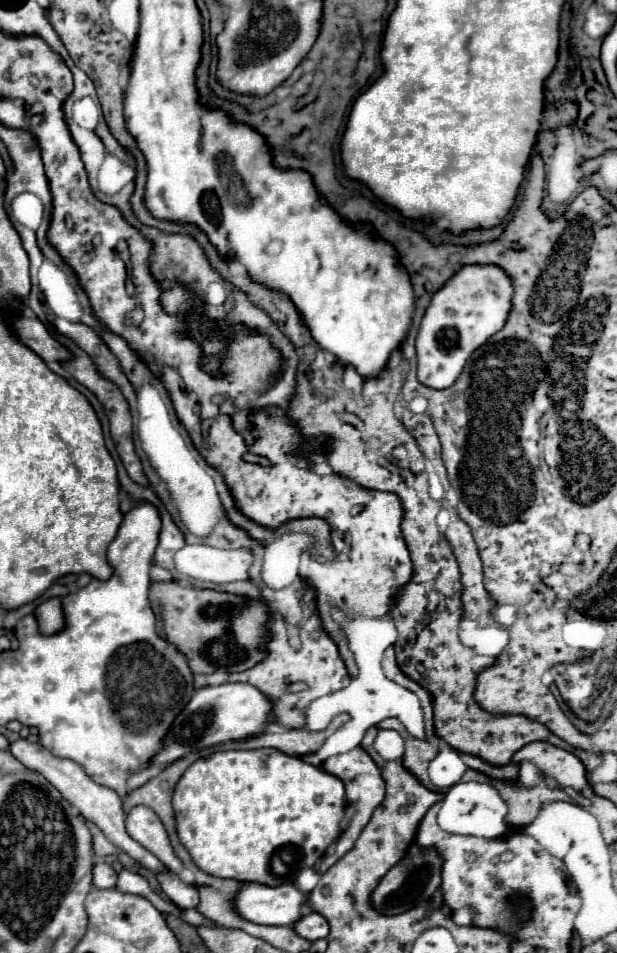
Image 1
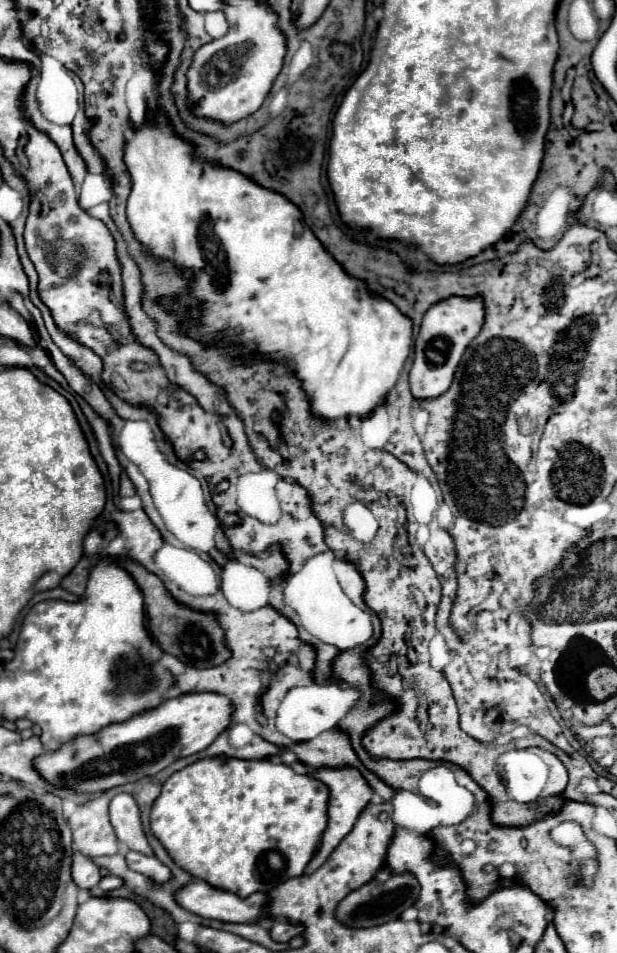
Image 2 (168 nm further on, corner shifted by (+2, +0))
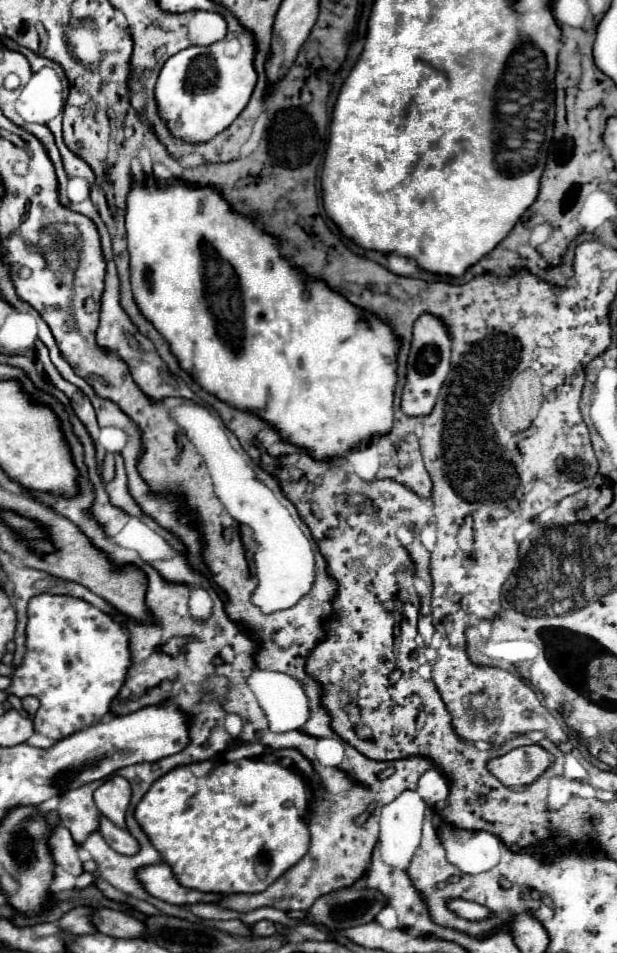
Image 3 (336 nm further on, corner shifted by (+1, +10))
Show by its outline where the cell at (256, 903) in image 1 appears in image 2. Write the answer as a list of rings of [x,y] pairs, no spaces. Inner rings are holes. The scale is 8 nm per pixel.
[[[191,879],[185,887],[175,891],[175,901],[183,909],[207,917],[229,923],[257,923],[263,917],[263,907],[269,901],[267,893],[253,893],[245,899],[215,889],[201,879]]]

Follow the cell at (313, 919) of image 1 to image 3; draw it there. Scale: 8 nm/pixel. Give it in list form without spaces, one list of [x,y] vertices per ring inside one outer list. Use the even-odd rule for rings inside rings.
[[[266,919],[254,923],[252,929],[254,929],[254,937],[268,937],[268,935],[276,933],[276,925],[272,921],[266,921]]]

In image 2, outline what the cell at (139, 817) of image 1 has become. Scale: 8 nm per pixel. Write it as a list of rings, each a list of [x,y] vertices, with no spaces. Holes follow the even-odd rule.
[[[117,793],[109,803],[109,821],[113,823],[113,831],[117,831],[119,843],[127,849],[139,851],[143,855],[153,855],[145,833],[141,829],[139,807],[129,793]]]

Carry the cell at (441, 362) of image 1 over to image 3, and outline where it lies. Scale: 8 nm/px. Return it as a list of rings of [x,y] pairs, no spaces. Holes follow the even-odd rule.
[[[422,313],[414,323],[414,337],[408,357],[408,377],[402,393],[402,411],[406,415],[428,415],[436,403],[440,387],[450,371],[450,355],[452,355],[452,337],[444,319]]]

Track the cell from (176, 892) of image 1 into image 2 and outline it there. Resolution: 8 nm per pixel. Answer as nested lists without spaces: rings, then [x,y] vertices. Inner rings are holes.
[[[127,851],[125,861],[133,871],[143,873],[143,875],[155,879],[157,883],[165,883],[171,877],[171,871],[153,855],[141,855],[137,851]]]

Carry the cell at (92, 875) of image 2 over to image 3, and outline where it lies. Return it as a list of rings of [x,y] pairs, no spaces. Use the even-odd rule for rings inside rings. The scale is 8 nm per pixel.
[[[62,825],[58,827],[58,833],[54,833],[54,861],[74,877],[84,873],[82,861],[78,857],[78,845],[74,843],[70,831]]]

